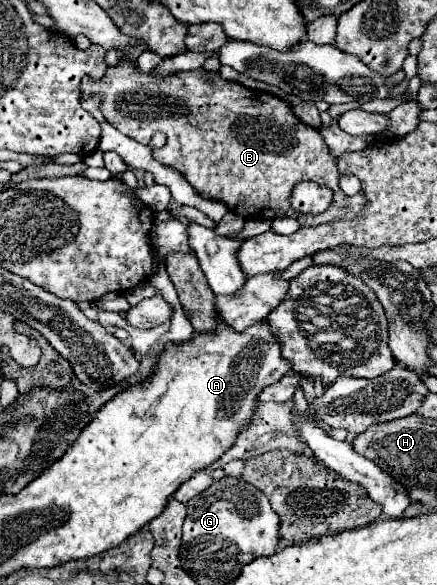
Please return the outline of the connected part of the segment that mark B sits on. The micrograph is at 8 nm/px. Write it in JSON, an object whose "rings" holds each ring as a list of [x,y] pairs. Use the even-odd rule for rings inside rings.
{"rings":[[[122,60],[116,66],[108,66],[106,74],[100,80],[92,80],[86,76],[82,80],[82,98],[90,98],[98,94],[102,98],[100,112],[104,118],[118,128],[128,138],[134,138],[140,144],[150,144],[156,132],[166,136],[166,144],[162,148],[154,148],[152,156],[174,170],[178,170],[196,192],[204,198],[218,200],[228,206],[230,212],[244,216],[244,220],[274,220],[280,216],[294,216],[300,226],[320,226],[332,220],[354,220],[360,216],[362,208],[366,206],[364,192],[354,196],[346,196],[338,186],[338,166],[336,156],[332,156],[330,148],[326,146],[320,130],[304,124],[292,112],[292,106],[268,92],[250,90],[238,82],[228,82],[218,76],[218,72],[178,72],[168,76],[158,76],[154,72],[140,72],[136,62]],[[312,180],[316,184],[328,186],[334,192],[334,200],[322,216],[300,216],[288,204],[288,194],[296,182]]]}

